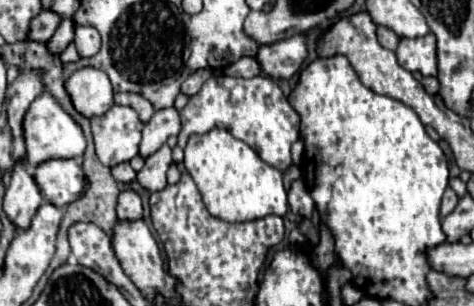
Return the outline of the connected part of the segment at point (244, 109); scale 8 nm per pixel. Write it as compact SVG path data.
M209 78L201 86L201 90L189 98L187 106L181 110L181 120L185 126L185 130L181 130L179 134L181 148L185 146L191 134L205 134L213 128L225 128L235 138L241 138L243 142L253 146L253 150L257 150L257 154L261 154L261 158L269 166L285 172L293 164L291 146L299 138L299 118L281 88L271 82L271 78Z

